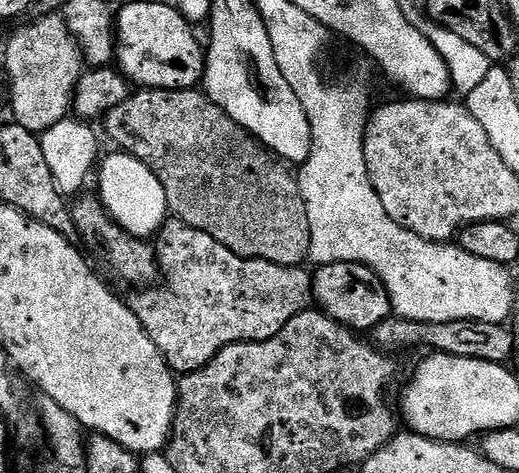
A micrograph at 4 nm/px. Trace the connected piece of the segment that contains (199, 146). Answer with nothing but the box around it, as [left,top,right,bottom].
[103,88,311,267]

